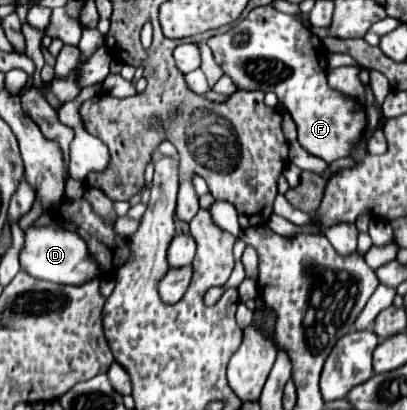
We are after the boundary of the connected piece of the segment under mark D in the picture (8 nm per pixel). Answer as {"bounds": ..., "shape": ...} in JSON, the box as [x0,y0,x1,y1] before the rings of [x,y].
{"bounds":[20,226,98,284],"shape":[[[30,226],[24,232],[24,246],[20,250],[20,266],[24,272],[38,280],[48,280],[56,284],[84,284],[92,278],[98,278],[98,266],[88,254],[86,242],[70,230],[62,230],[60,226]]]}

